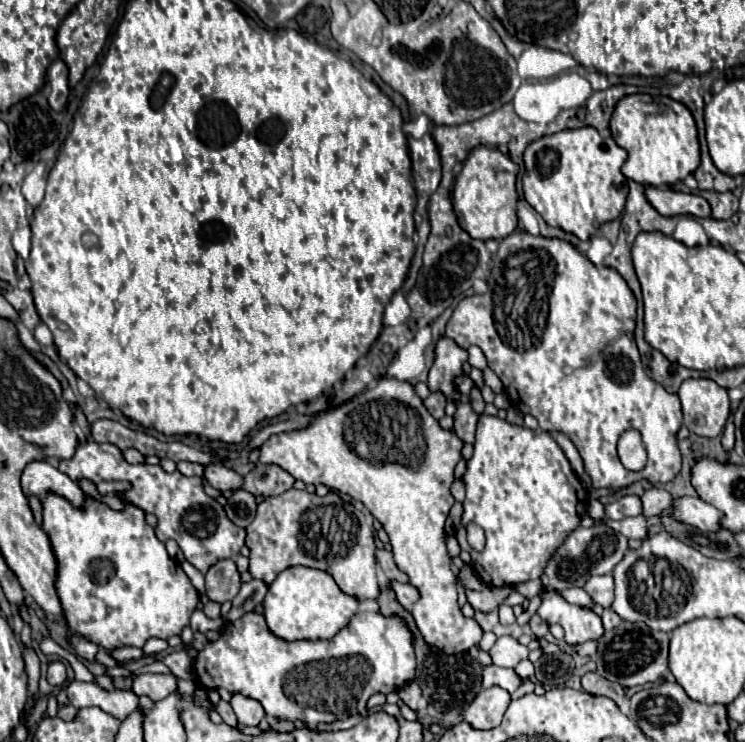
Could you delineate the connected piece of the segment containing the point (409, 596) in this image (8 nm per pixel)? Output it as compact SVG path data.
M389 582L389 588L395 592L395 598L397 602L405 608L405 610L411 610L411 606L415 604L415 600L419 598L419 592L409 586L409 584L399 584L399 582Z

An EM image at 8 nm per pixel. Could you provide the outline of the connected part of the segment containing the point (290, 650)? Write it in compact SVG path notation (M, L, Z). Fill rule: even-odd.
M362 601L354 615L351 622L331 640L283 642L271 636L261 614L249 612L235 620L235 624L229 622L223 628L221 638L217 642L207 642L207 646L197 654L193 662L195 682L205 690L225 688L231 694L247 694L247 698L261 702L269 716L291 722L301 720L309 726L317 726L321 722L329 724L355 712L363 714L367 710L367 700L373 694L397 692L405 682L415 678L415 652L411 644L411 632L403 620L397 616L381 616L376 601Z

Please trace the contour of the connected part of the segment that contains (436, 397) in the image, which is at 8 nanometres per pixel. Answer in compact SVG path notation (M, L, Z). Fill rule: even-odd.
M439 392L429 394L429 398L425 398L423 404L427 406L427 410L429 410L437 420L445 416L445 404L447 404L447 398L443 398L443 394L439 394Z

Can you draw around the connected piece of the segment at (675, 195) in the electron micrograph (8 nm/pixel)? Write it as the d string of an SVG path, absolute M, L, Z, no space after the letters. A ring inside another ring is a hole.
M645 186L645 198L665 218L687 216L687 214L695 216L695 218L711 216L707 200L697 196L697 194L685 194L685 192L661 190L661 188L653 188L653 186Z

